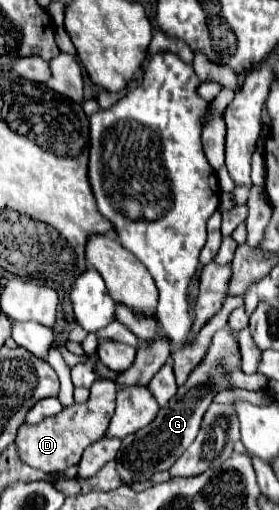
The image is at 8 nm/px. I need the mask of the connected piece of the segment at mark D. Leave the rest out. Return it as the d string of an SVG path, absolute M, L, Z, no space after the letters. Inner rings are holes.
M96 380L90 388L92 396L84 404L72 404L64 408L60 414L46 418L40 424L22 424L16 434L18 456L24 464L42 470L42 472L58 472L80 462L82 452L96 440L104 436L108 422L114 414L116 404L116 390L110 380Z

